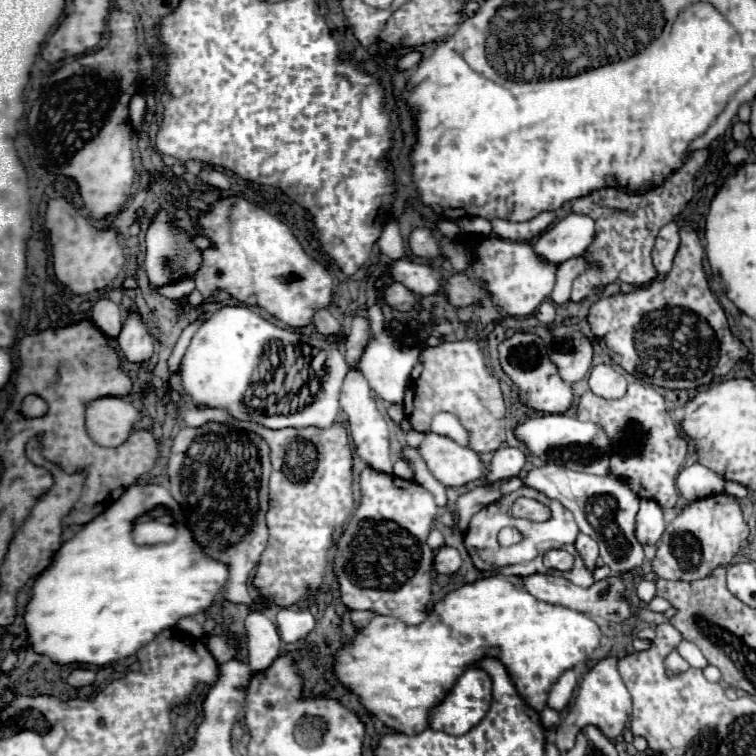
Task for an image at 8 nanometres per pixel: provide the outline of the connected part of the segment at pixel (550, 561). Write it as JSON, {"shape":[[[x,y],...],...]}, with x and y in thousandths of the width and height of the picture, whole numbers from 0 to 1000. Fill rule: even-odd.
{"shape":[[[742,725],[726,728],[726,730],[721,730],[721,735],[718,735],[718,746],[721,746],[721,751],[726,751],[726,754],[750,757],[750,754],[758,751],[758,735],[755,735],[750,728],[742,728]]]}

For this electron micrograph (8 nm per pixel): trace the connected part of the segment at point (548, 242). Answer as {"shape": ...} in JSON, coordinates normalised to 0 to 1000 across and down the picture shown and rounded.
{"shape":[[[753,283],[718,307],[705,320],[705,325],[710,325],[710,336],[716,336],[716,341],[726,341],[726,347],[742,349],[758,339],[771,339],[787,317],[787,310],[790,304],[784,288],[771,283]]]}

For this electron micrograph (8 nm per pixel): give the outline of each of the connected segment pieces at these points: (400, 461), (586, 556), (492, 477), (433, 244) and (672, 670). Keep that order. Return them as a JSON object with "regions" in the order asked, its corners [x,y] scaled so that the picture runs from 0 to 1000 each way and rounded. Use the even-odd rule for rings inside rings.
{"regions":[[[[525,606],[520,611],[520,627],[528,630],[528,632],[536,632],[536,635],[546,635],[546,630],[549,630],[544,614],[536,606]]],[[[766,706],[763,714],[761,714],[761,722],[763,722],[763,728],[769,730],[769,735],[771,735],[771,741],[774,741],[774,749],[776,749],[779,754],[784,754],[787,746],[790,746],[790,735],[792,735],[790,717],[787,717],[782,709],[776,709],[776,706]]],[[[660,593],[652,601],[649,619],[644,624],[644,638],[652,640],[657,635],[679,632],[689,627],[689,619],[694,616],[694,598],[689,593]]],[[[549,302],[541,315],[541,328],[549,339],[557,341],[578,341],[581,339],[581,317],[567,302]]],[[[896,862],[885,865],[885,870],[882,870],[882,886],[885,886],[885,892],[896,892],[896,886],[906,886],[906,884],[909,884],[909,878],[906,878],[906,873]]]]}

